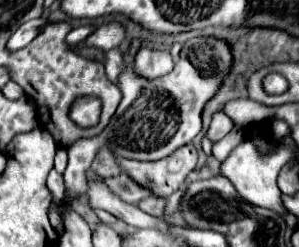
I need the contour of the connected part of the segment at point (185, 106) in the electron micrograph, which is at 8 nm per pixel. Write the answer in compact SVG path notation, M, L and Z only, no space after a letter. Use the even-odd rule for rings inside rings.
M198 37L184 43L180 61L168 77L156 81L144 81L134 75L134 53L140 49L140 41L132 39L132 49L124 57L128 69L120 77L122 101L118 113L108 123L104 137L110 151L116 155L138 159L138 161L156 161L174 153L178 147L188 145L202 129L202 107L218 91L224 75L230 71L232 53L226 41L214 37Z

